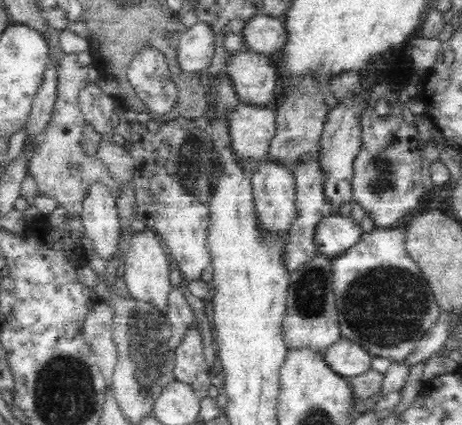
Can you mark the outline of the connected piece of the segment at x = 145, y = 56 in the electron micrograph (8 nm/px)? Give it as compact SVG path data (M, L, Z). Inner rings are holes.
M146 46L136 54L129 66L129 80L134 88L134 78L168 78L164 56L154 47Z

